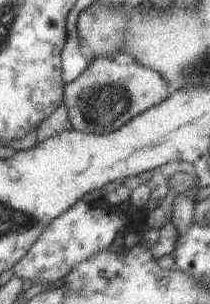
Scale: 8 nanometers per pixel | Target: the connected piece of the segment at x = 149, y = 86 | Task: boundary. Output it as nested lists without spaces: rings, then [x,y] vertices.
[[[97,57],[90,60],[78,79],[65,84],[63,104],[68,111],[71,128],[82,133],[112,133],[134,119],[136,115],[156,107],[168,99],[170,87],[164,77],[142,67],[132,59],[113,60]]]

